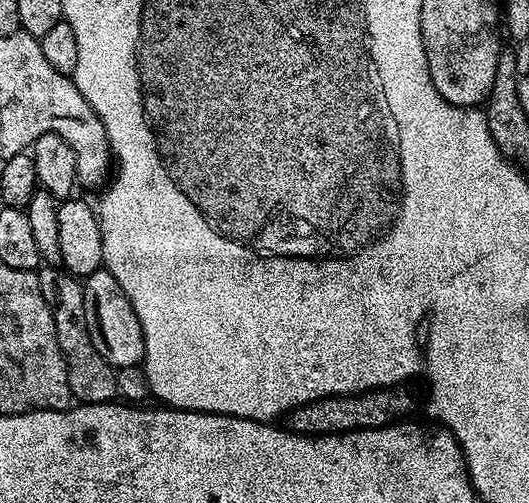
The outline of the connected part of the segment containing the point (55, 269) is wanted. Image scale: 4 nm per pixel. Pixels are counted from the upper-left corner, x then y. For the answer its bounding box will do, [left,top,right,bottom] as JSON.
[38,266,116,404]

